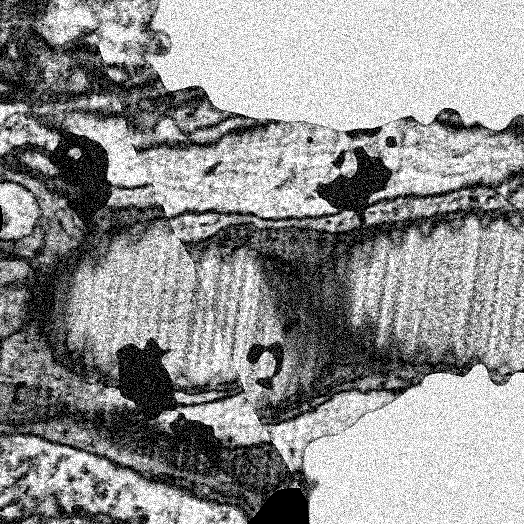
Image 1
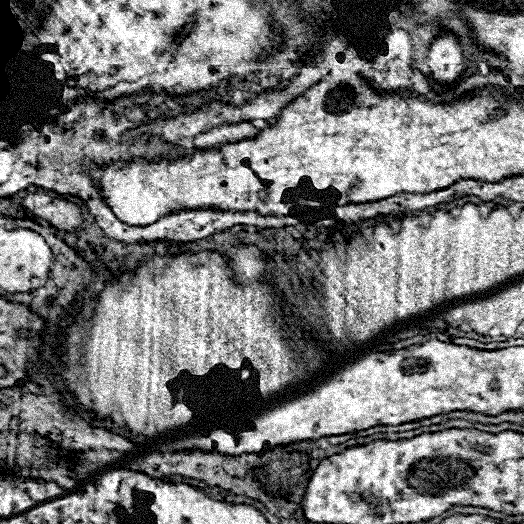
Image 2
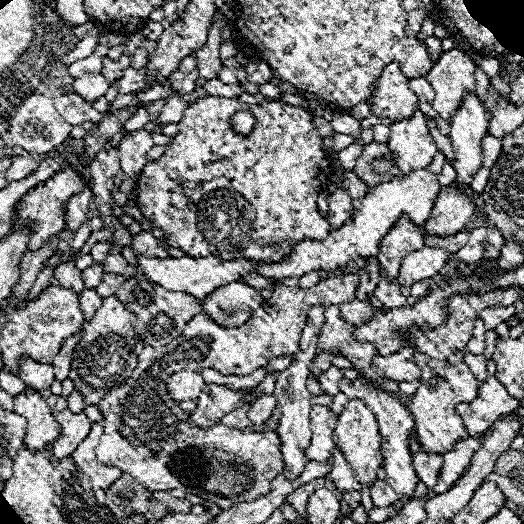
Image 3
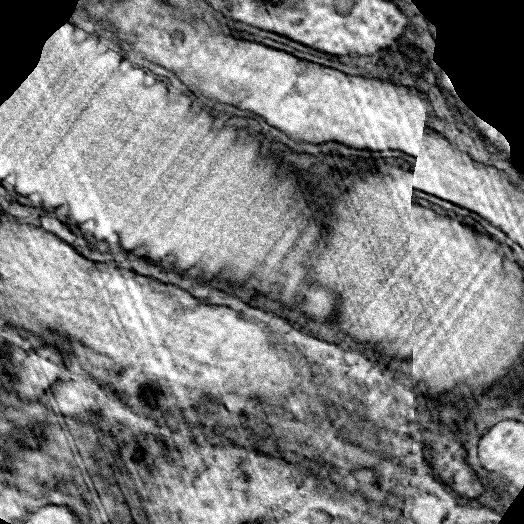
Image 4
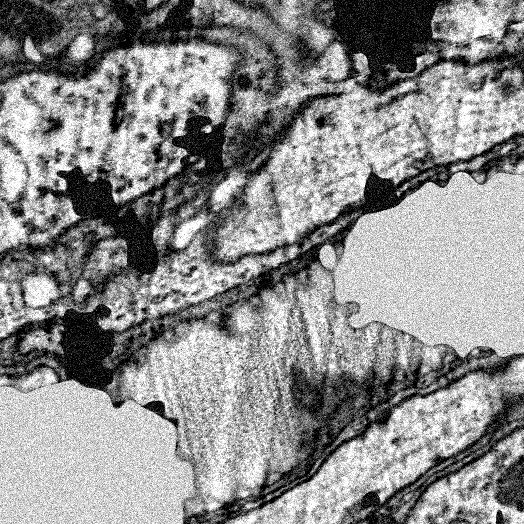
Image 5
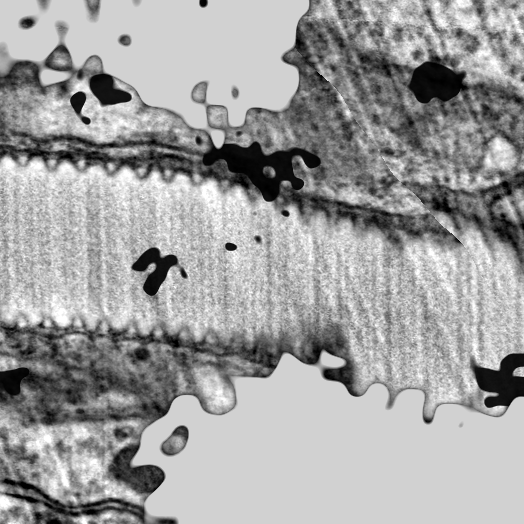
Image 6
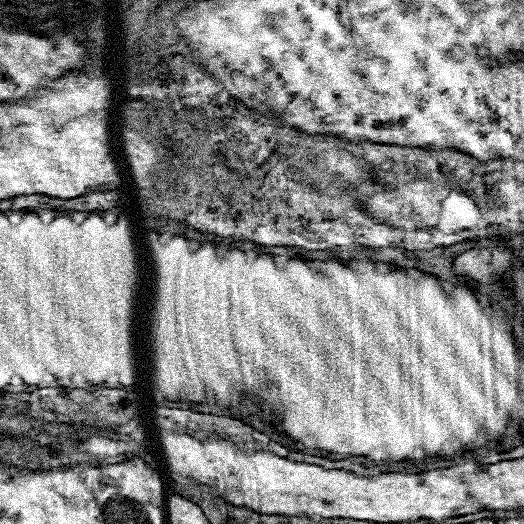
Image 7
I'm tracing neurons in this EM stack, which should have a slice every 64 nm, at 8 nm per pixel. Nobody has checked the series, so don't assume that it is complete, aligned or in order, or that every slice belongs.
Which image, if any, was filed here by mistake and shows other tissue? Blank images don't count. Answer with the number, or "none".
3

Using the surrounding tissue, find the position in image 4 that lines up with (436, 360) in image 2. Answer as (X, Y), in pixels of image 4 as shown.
(214, 85)

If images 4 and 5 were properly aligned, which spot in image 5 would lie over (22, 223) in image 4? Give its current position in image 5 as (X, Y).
(496, 141)

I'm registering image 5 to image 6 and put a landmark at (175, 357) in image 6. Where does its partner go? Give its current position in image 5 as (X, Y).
(465, 379)

